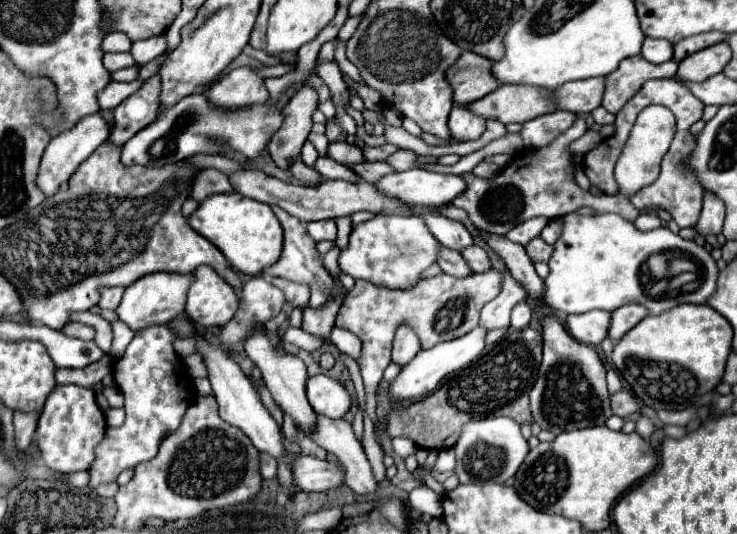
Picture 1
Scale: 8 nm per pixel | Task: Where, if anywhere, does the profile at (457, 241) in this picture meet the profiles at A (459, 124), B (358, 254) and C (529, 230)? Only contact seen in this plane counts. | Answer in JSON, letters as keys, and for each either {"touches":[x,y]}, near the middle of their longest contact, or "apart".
{"A":"apart","B":{"touches":[430,231]},"C":"apart"}

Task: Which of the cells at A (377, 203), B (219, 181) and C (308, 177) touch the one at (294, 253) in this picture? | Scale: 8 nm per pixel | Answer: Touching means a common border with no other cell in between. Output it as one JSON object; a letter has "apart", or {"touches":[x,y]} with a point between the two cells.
{"A":{"touches":[289,214]},"B":"apart","C":"apart"}

